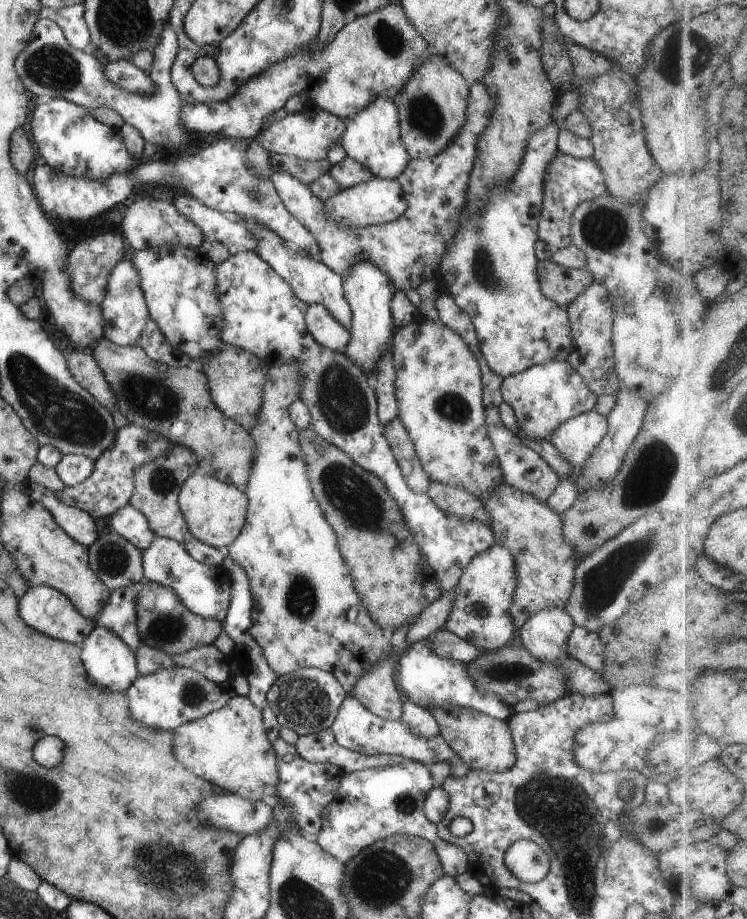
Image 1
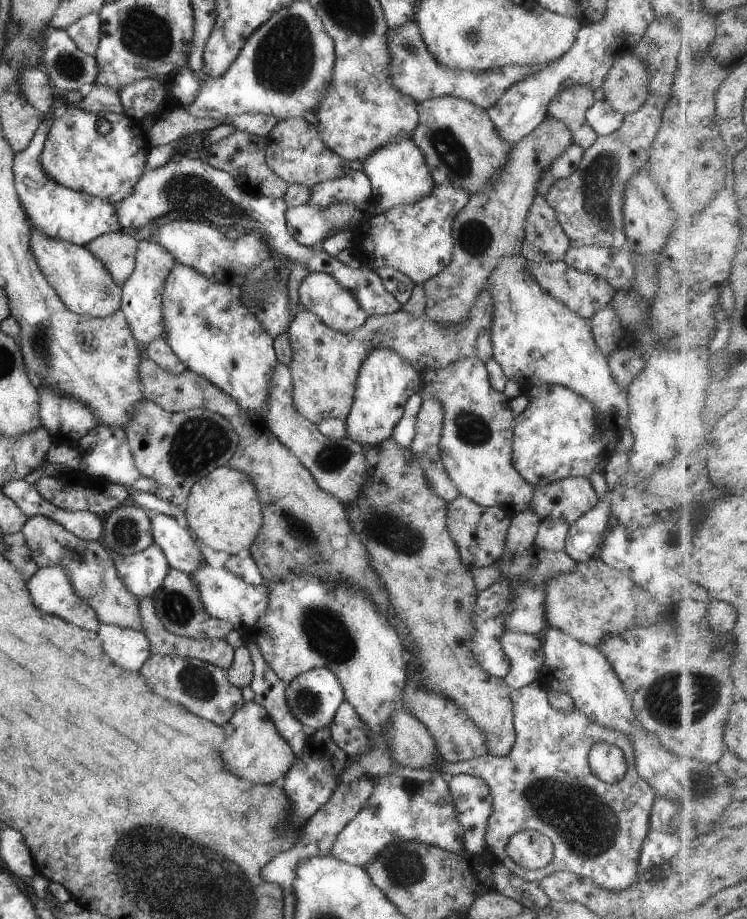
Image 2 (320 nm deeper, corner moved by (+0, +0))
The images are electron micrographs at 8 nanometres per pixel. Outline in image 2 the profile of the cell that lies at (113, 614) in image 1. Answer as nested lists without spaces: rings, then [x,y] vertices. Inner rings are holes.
[[[151,544],[139,554],[114,559],[118,578],[137,602],[151,597],[170,570],[159,546]]]

